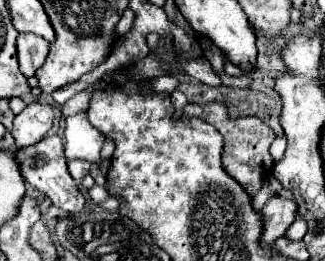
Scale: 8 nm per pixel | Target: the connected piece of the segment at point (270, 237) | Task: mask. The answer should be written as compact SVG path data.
M272 197L262 209L262 245L272 245L276 239L284 237L296 219L294 201Z

